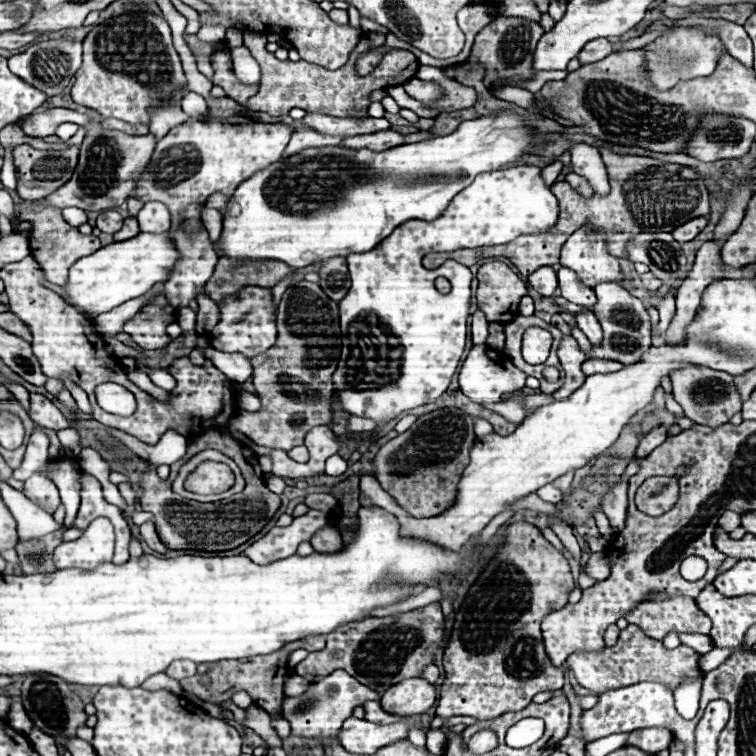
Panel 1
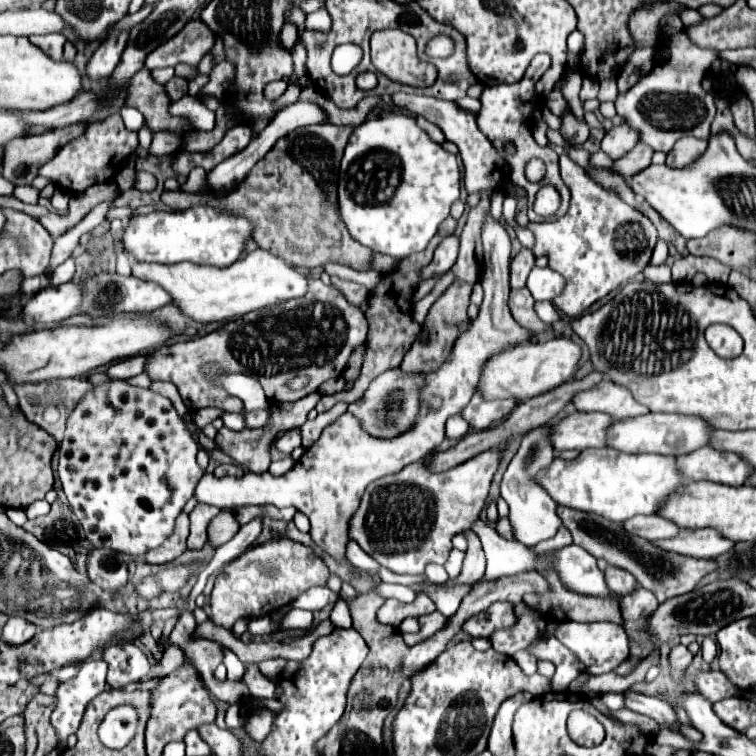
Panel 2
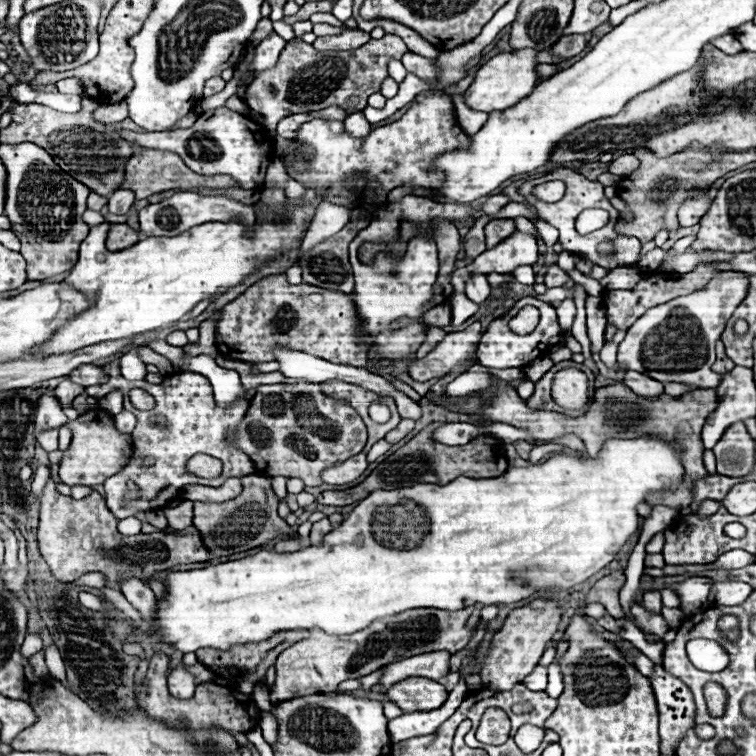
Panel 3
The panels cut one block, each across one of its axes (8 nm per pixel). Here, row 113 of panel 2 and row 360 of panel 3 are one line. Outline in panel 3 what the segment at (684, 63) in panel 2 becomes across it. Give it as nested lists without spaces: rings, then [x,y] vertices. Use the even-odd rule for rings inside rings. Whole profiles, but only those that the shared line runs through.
[[[720,272],[706,288],[702,288],[702,292],[678,296],[666,304],[650,308],[634,322],[634,326],[628,328],[624,340],[618,344],[620,370],[640,372],[662,384],[682,382],[700,388],[716,388],[722,376],[712,372],[712,364],[716,360],[714,346],[720,340],[726,322],[746,298],[746,292],[748,274]]]

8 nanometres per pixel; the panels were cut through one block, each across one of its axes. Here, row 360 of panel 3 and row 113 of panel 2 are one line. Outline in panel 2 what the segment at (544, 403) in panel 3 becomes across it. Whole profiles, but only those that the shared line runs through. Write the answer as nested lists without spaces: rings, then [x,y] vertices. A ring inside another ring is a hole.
[[[566,110],[560,120],[562,120],[562,126],[560,126],[562,138],[564,138],[570,146],[580,148],[580,146],[588,140],[588,134],[590,134],[590,128],[588,128],[586,120],[578,120],[578,118],[572,114],[572,110]]]

